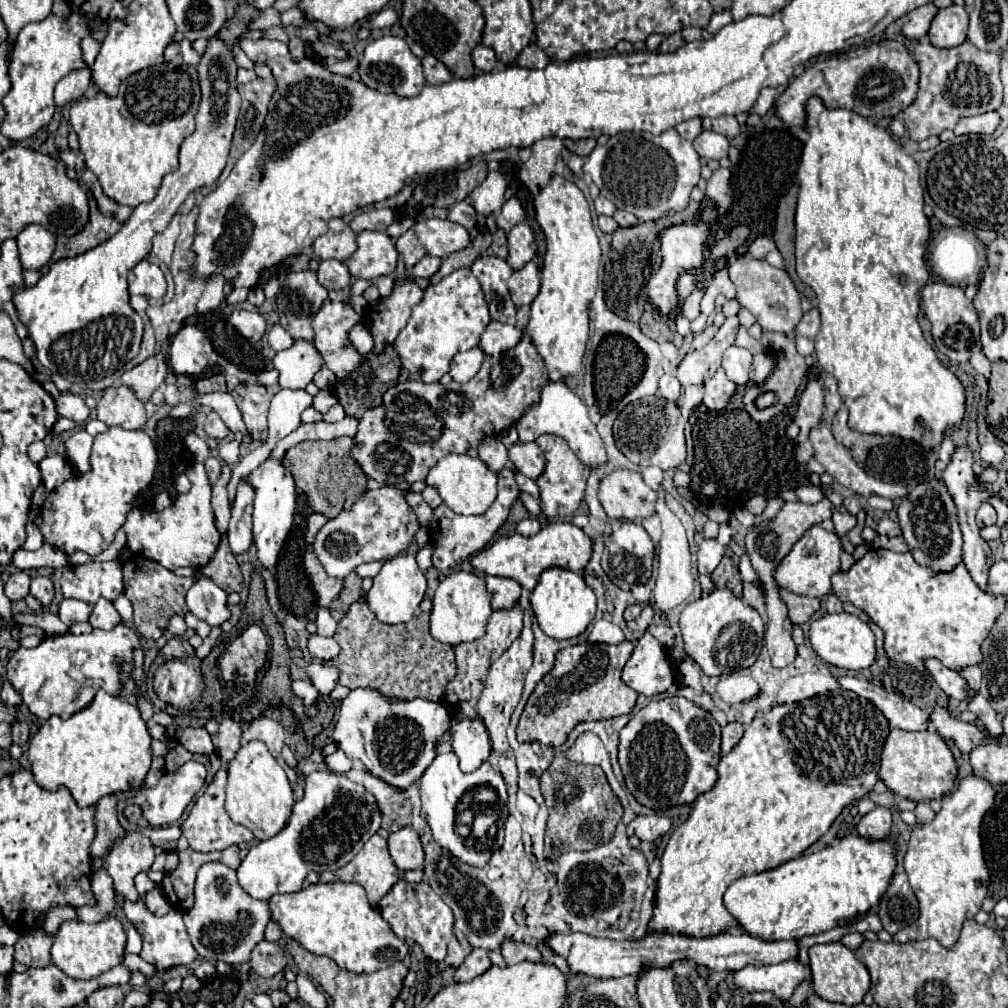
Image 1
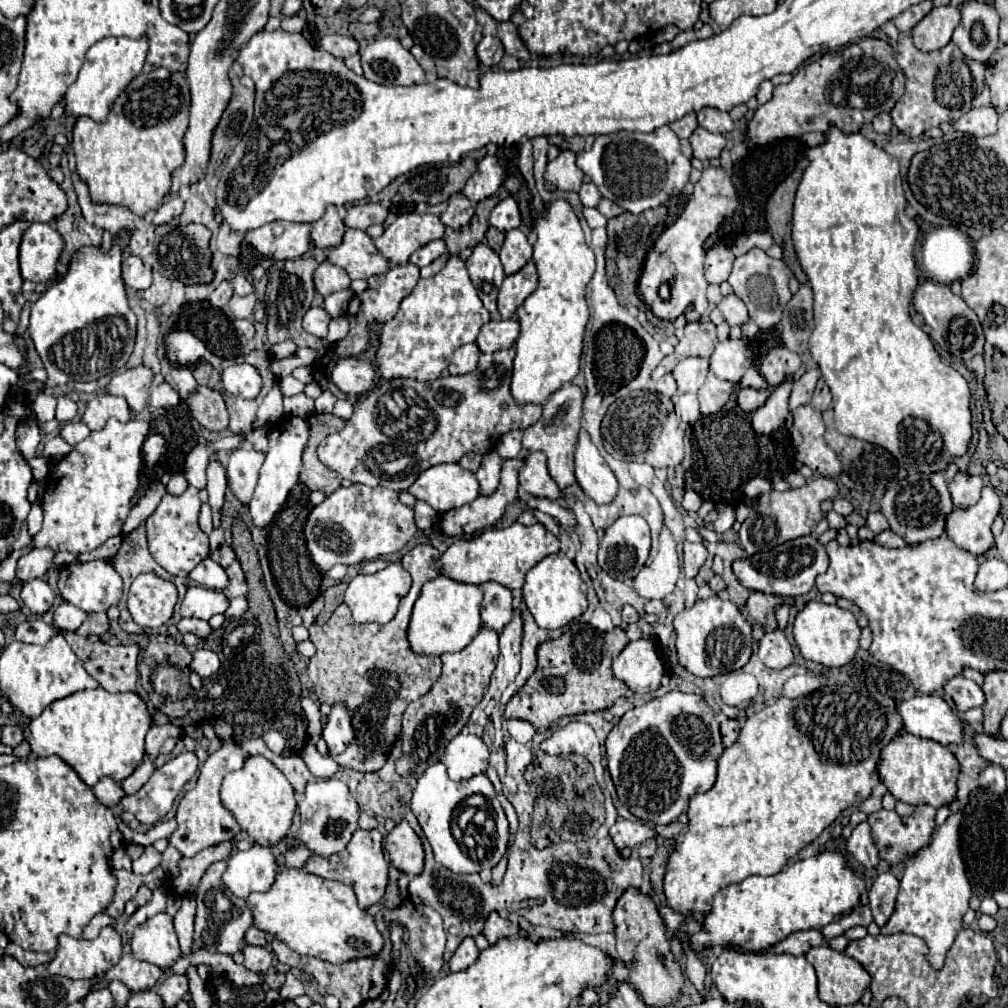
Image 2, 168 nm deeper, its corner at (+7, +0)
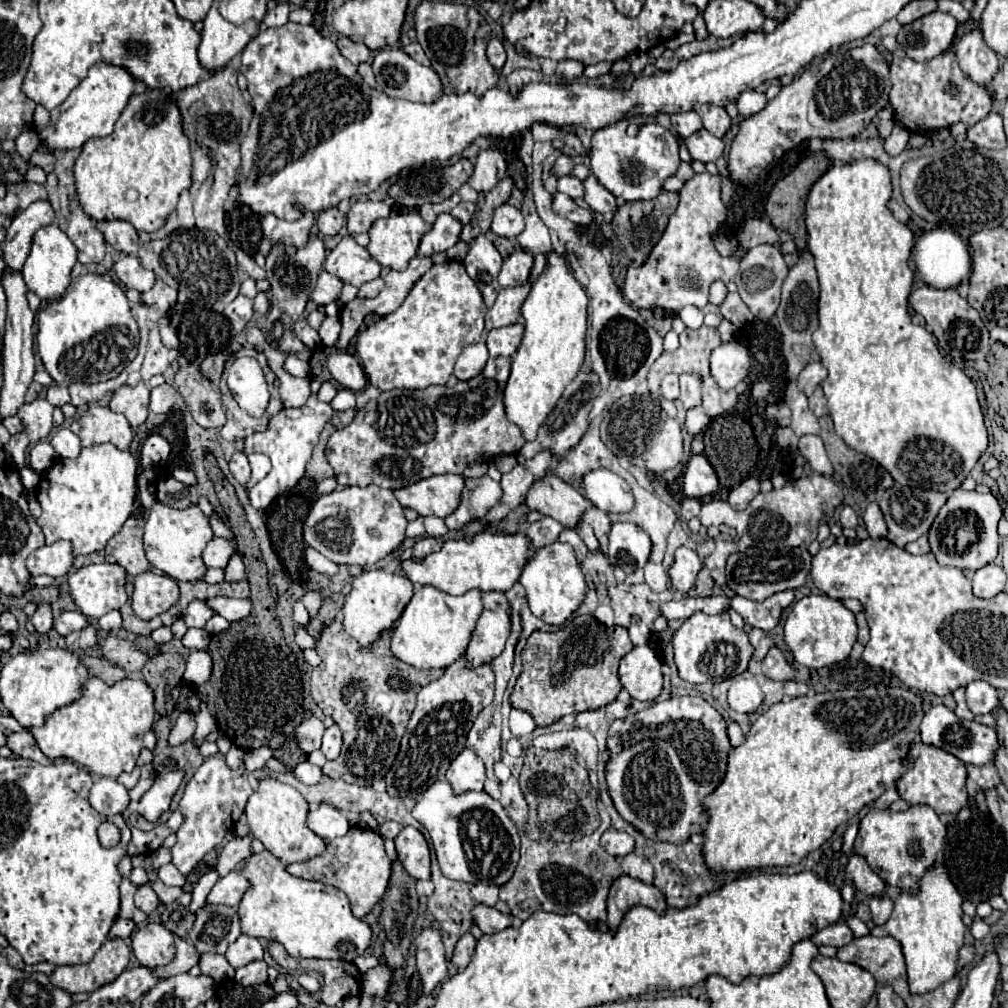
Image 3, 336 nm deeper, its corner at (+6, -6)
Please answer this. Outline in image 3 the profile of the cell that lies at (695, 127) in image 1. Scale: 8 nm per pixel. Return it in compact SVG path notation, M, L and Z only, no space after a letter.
M690 109L690 111L678 111L678 113L672 113L672 129L678 131L684 139L690 137L692 133L696 133L698 129L702 129L702 121L700 121L700 115Z

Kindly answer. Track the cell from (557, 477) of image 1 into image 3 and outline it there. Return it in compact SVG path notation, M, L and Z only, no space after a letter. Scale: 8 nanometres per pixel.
M580 371L580 373L576 375L576 379L566 387L566 391L564 391L564 395L560 397L558 405L554 407L554 411L548 415L548 419L546 419L544 425L540 427L538 437L536 437L534 441L526 443L526 445L518 451L518 455L516 455L518 461L522 463L522 461L526 461L526 459L532 459L534 453L544 451L544 449L550 449L558 459L562 459L564 453L566 453L568 449L572 449L572 447L582 439L582 435L586 433L586 429L588 429L588 415L590 415L590 409L592 409L592 401L598 397L598 393L600 393L600 379L598 379L598 375L596 375L594 371L588 371L588 373Z

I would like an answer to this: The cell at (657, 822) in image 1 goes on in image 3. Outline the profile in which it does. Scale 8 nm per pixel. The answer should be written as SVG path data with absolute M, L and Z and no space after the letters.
M606 831L600 839L600 845L610 853L610 855L628 855L634 851L634 839L630 835L626 835L624 831Z

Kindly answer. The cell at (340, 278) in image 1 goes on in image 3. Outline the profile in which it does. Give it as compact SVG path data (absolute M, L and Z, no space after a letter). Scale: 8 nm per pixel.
M322 271L320 277L318 277L318 283L316 283L314 291L312 291L312 301L318 307L324 307L324 305L328 305L332 301L338 301L340 291L342 291L342 281L336 275L330 275L330 273Z

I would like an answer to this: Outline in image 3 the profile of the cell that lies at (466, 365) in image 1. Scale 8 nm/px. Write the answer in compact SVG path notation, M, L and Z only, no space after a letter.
M484 341L474 343L474 345L468 345L462 351L462 355L458 357L458 361L456 361L454 375L460 381L470 381L472 377L476 377L484 369L486 361L488 361L488 349L486 349L486 343Z

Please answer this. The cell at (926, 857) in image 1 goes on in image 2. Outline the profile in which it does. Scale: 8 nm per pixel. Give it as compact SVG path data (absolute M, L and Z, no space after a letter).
M953 805L947 807L951 809L951 815L943 825L935 827L931 841L907 857L895 911L885 927L881 927L883 935L911 933L921 937L929 945L929 961L935 969L943 965L945 953L951 949L957 931L961 929L961 919L969 909L969 899L973 893L961 859L959 827L963 819L963 809L955 809Z

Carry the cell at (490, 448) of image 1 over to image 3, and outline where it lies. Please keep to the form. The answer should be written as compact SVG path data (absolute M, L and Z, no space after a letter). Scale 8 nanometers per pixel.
M488 475L478 479L464 479L466 485L462 489L462 501L454 513L450 513L444 523L450 531L464 529L472 521L482 519L502 497L500 483L492 481Z

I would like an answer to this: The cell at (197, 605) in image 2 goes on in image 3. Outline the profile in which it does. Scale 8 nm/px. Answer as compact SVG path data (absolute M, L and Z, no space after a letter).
M194 601L182 611L182 619L188 627L204 627L212 615L214 611L206 605L206 601Z

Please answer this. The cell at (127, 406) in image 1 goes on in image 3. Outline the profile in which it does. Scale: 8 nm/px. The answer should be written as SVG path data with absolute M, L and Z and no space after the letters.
M90 407L80 419L72 421L70 429L74 435L78 435L82 447L112 443L120 451L126 451L130 449L134 437L126 417L110 411L108 407Z

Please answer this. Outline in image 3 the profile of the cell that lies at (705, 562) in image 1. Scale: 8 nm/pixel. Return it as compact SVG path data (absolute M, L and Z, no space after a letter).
M678 547L674 555L674 563L668 569L672 589L680 593L688 593L700 569L702 569L702 559L698 557L698 553L690 547Z

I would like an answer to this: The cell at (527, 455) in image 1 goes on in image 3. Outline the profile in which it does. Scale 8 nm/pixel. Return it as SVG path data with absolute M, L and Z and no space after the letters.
M552 471L544 479L534 483L534 487L526 495L526 505L570 529L576 529L582 515L592 507L582 491L558 479Z

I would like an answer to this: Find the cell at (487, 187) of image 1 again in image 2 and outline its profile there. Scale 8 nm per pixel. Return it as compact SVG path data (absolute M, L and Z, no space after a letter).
M487 155L485 159L479 161L477 171L473 173L473 177L467 181L467 185L463 189L463 195L473 205L477 205L479 201L483 201L487 197L493 197L497 193L497 189L501 187L503 179L505 179L505 173L503 173L501 165L497 163L495 157Z

